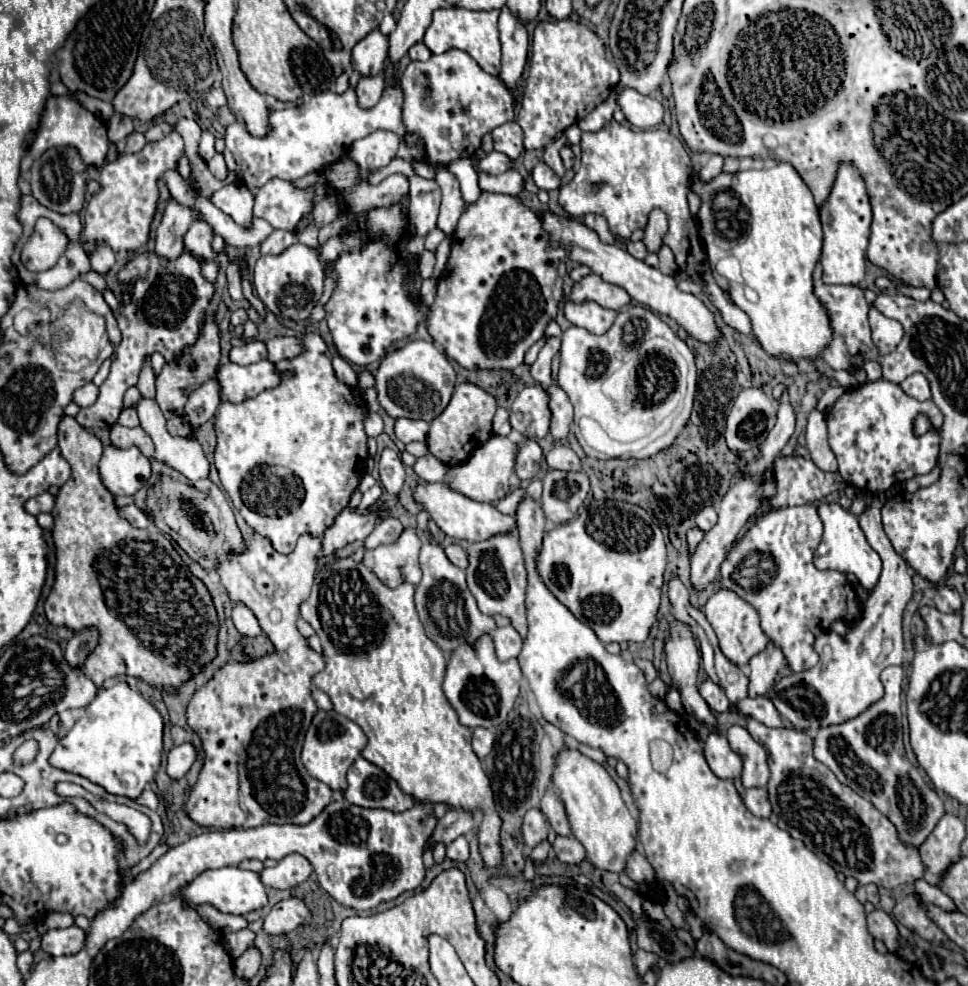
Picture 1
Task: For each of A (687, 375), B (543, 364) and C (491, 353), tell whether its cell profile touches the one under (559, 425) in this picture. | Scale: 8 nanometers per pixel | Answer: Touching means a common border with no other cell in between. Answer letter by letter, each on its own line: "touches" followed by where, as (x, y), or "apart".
A: touches (564, 390)
B: touches (551, 370)
C: apart

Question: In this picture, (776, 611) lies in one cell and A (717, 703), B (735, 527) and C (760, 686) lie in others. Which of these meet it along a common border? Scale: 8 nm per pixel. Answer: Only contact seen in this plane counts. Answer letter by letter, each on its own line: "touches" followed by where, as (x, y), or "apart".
A: apart
B: touches (733, 545)
C: touches (780, 650)

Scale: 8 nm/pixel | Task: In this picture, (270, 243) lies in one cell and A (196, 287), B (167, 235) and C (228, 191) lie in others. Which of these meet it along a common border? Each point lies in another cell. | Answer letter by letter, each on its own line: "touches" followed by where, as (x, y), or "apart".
A: apart
B: apart
C: apart

